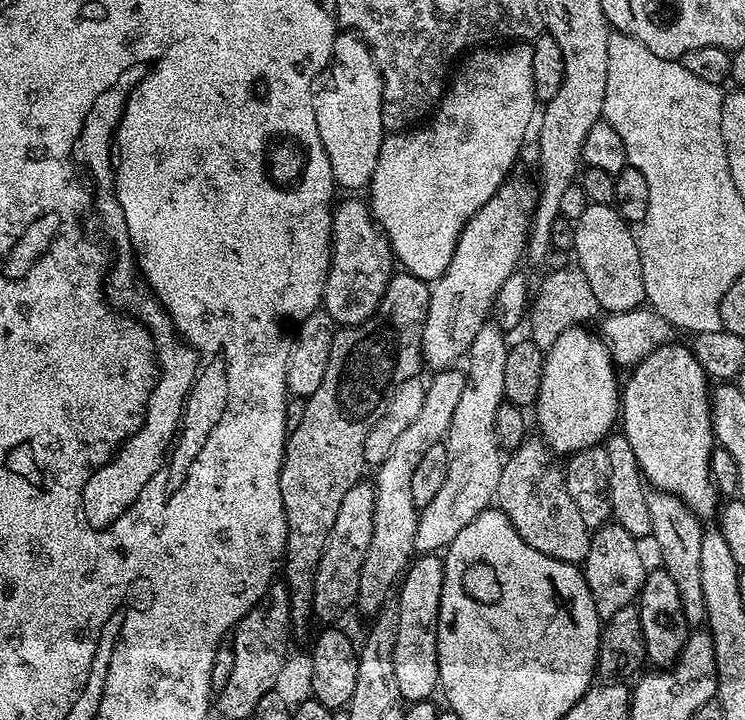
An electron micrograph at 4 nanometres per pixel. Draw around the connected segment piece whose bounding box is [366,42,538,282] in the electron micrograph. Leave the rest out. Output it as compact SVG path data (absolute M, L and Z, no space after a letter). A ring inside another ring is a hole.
M531 43L484 46L469 51L463 60L455 69L444 96L427 123L385 135L378 150L373 176L366 187L366 200L372 216L386 234L399 267L411 276L429 282L435 282L446 266L450 266L450 258L454 258L464 223L475 212L482 210L482 206L486 206L486 202L490 202L492 195L509 179L508 171L516 164L516 155L528 136L528 127L531 124L533 127L534 113L538 108L532 77L534 54Z

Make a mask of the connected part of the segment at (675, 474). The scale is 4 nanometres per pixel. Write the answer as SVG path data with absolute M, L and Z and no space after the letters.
M677 342L663 344L658 350L631 369L632 377L622 384L622 435L634 446L644 479L655 491L669 492L701 518L715 517L718 512L714 483L714 437L712 435L712 402L710 377L705 372L691 347L684 348Z

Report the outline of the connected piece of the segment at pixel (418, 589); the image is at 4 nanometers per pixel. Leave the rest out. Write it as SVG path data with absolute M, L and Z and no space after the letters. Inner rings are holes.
M420 554L409 564L398 585L400 617L398 636L394 642L394 678L398 678L398 690L406 702L429 699L440 682L436 639L443 577L444 561L439 555Z

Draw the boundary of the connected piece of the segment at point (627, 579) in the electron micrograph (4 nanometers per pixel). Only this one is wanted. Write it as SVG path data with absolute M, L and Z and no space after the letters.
M615 522L603 524L592 532L590 554L586 554L582 571L590 590L590 598L594 598L594 610L598 610L601 621L614 618L618 610L633 604L640 595L646 567L644 568L644 556L636 544L639 544L637 537L626 534L626 530L622 530L622 526Z

